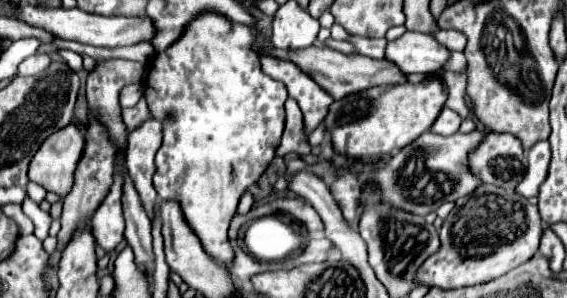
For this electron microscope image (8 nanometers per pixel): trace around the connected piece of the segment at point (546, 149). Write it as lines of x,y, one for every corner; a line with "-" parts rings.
538,141
528,149
528,173
524,175
524,181
516,187
516,193
522,197
534,197
538,195
538,187
542,185
550,163
550,145
546,141

